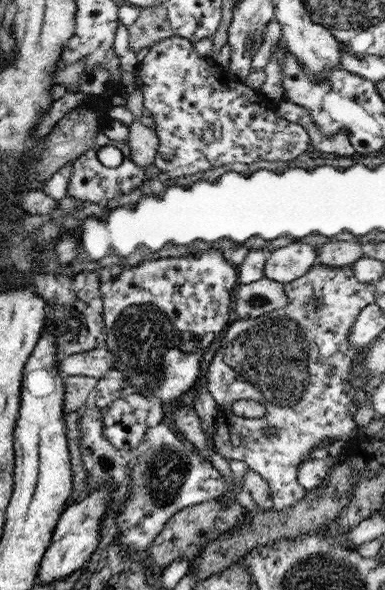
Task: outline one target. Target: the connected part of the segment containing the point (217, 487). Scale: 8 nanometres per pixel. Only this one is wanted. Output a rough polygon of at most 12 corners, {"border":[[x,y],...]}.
{"border":[[164,423],[150,427],[120,506],[117,540],[150,548],[188,506],[251,492]]}

